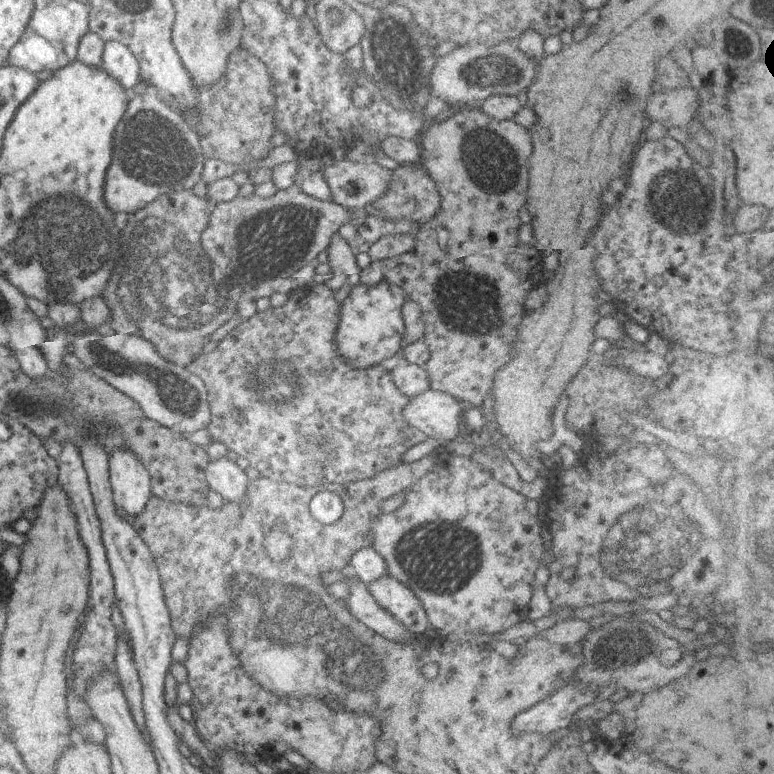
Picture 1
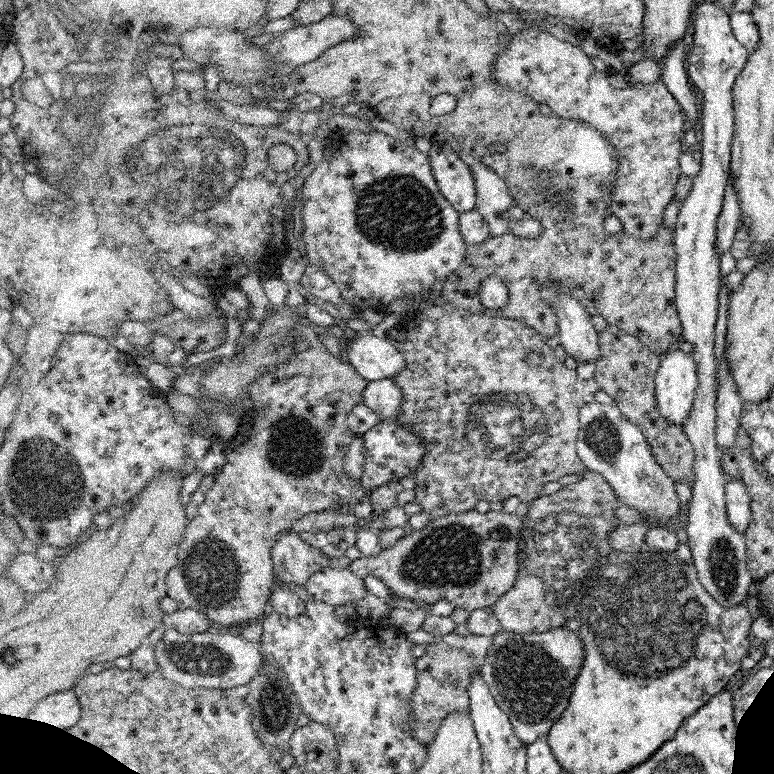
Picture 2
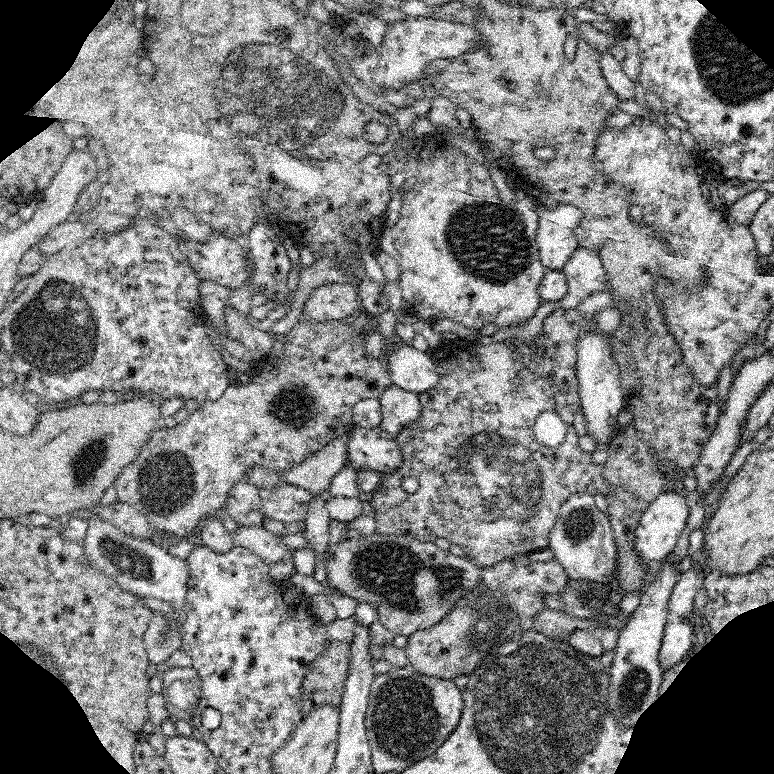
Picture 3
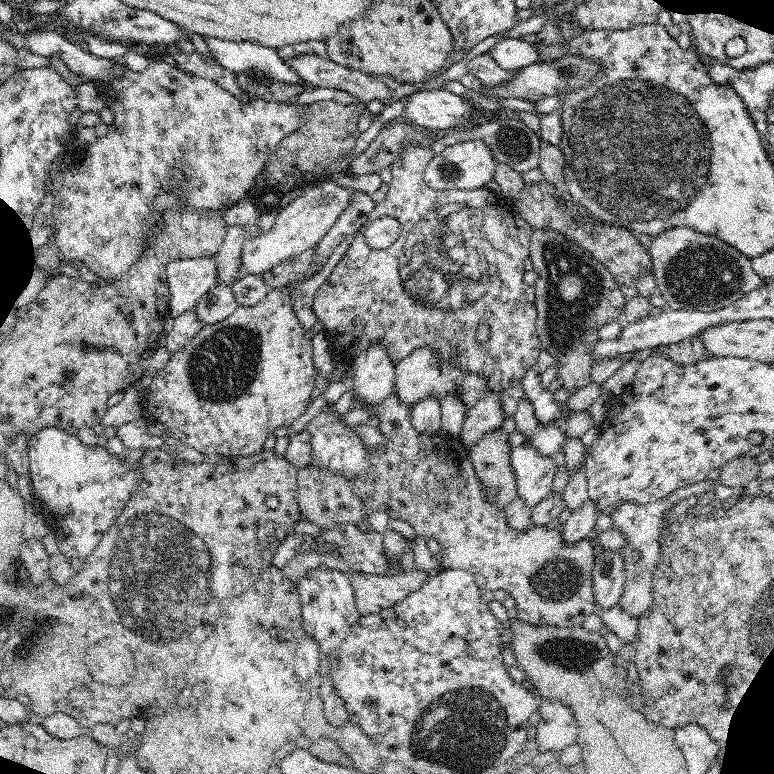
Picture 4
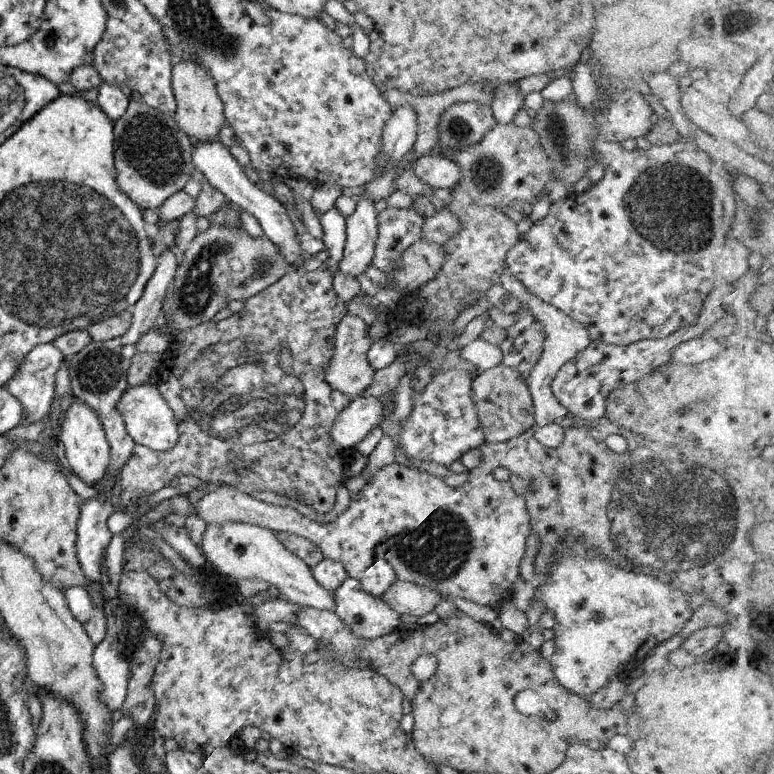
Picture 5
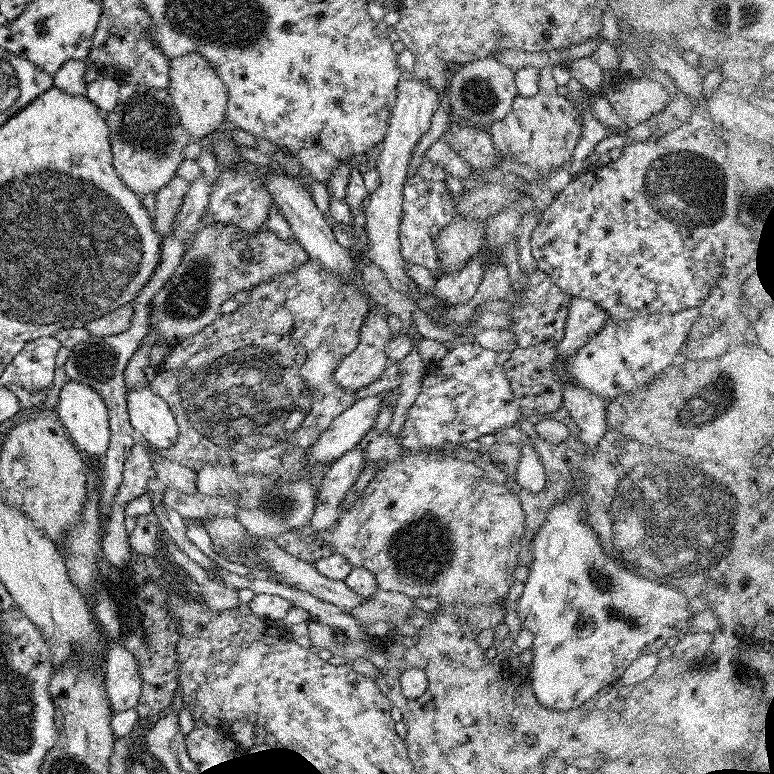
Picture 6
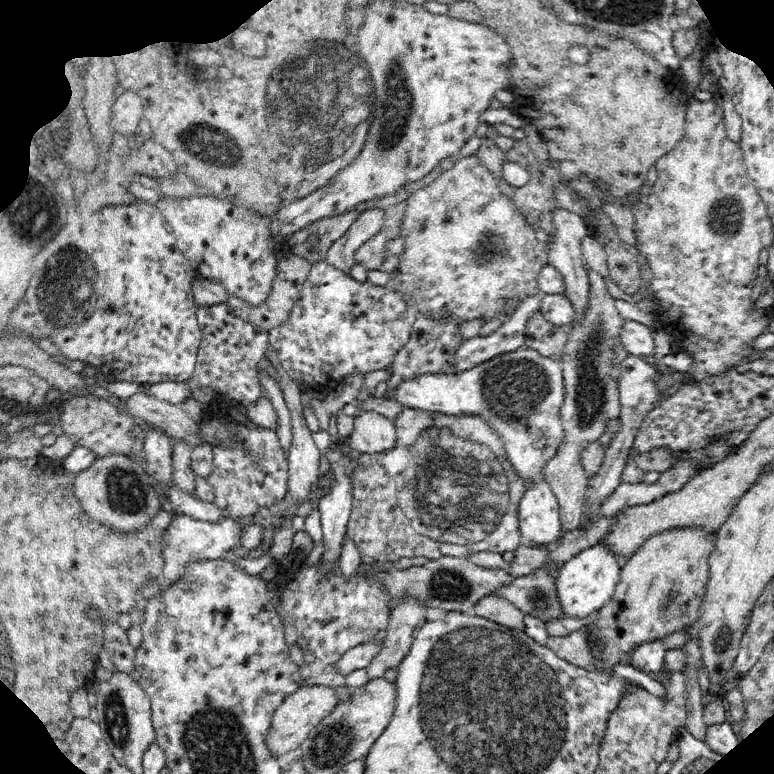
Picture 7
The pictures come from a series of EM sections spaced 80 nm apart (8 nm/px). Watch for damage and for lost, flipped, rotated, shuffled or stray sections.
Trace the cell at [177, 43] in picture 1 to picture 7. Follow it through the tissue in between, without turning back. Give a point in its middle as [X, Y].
[296, 718]

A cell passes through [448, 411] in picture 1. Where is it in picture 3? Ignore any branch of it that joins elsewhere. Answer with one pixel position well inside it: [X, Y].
[408, 368]

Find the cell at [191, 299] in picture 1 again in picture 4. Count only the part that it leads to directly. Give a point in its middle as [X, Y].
[542, 205]

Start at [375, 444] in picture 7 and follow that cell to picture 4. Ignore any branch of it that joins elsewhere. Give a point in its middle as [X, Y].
[420, 373]

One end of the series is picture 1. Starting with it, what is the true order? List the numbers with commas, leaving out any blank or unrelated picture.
1, 2, 3, 4, 5, 6, 7

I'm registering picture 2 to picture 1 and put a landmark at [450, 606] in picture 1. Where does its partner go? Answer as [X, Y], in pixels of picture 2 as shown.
[402, 161]

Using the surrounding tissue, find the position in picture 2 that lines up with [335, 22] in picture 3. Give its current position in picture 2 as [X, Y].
[199, 76]

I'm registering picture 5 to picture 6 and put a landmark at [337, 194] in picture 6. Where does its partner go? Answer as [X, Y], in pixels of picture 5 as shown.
[315, 215]

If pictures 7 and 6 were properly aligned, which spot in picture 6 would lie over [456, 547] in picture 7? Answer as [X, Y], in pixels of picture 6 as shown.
[200, 346]

